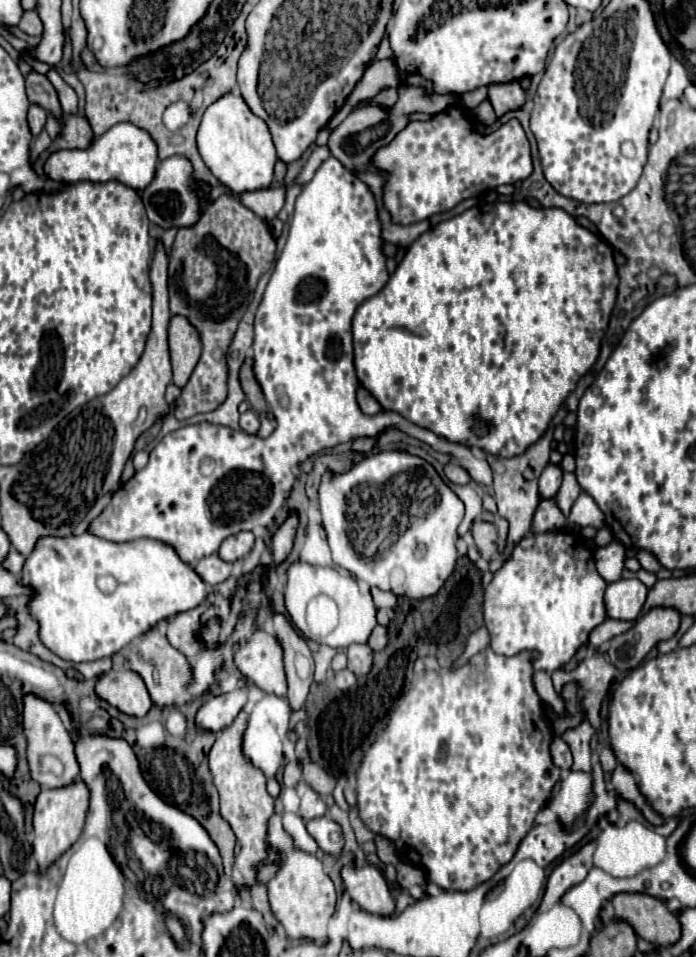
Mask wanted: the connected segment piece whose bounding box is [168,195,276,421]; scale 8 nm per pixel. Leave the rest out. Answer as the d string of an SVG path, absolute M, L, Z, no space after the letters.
M220 195L210 205L204 203L204 213L192 229L178 229L168 267L170 313L186 317L196 327L202 341L202 357L174 403L178 421L198 413L210 413L226 401L226 351L252 301L256 283L260 275L272 267L274 255L276 241L268 225L230 195Z

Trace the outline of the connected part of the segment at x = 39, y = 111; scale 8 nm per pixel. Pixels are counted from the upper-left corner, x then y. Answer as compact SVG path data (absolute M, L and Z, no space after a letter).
M30 105L30 109L28 109L28 125L30 125L30 131L32 131L34 137L38 137L40 131L44 129L46 117L48 117L48 113L46 113L42 107Z

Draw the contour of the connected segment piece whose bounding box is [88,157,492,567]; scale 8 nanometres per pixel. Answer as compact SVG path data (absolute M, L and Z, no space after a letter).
M328 157L318 167L314 177L302 185L292 213L288 241L276 261L274 273L264 291L264 299L256 311L254 373L268 399L268 405L278 405L272 409L278 423L276 431L260 441L228 441L228 427L212 423L186 425L174 433L168 433L152 449L148 465L136 471L136 475L112 495L112 501L106 505L106 509L90 521L88 531L96 537L116 543L140 537L160 539L172 545L180 553L182 561L194 567L202 557L218 553L218 547L226 537L240 531L254 531L256 527L268 527L292 489L292 467L302 463L306 457L326 447L336 447L338 443L362 437L362 433L370 437L384 433L390 427L400 427L408 435L432 445L436 451L450 453L452 461L460 461L460 465L464 465L476 483L492 485L492 469L482 455L478 457L464 445L442 441L432 431L406 421L398 413L381 411L372 417L364 415L356 403L356 389L360 383L354 371L350 321L356 307L382 291L388 281L382 247L382 223L378 219L378 207L372 191L352 171L348 171L342 161Z

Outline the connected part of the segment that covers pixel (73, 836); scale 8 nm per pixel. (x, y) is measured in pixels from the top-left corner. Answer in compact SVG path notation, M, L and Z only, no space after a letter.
M76 781L76 785L68 785L64 789L40 791L34 805L34 859L36 869L40 873L44 873L50 865L54 865L58 857L78 841L84 829L86 811L88 811L88 787L84 785L84 781Z

